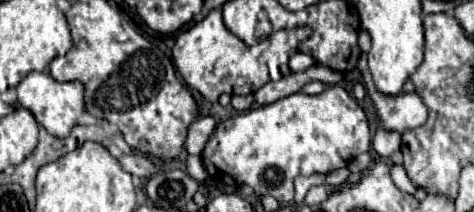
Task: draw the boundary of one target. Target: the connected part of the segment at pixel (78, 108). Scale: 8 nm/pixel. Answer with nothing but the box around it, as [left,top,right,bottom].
[17,71,85,137]

